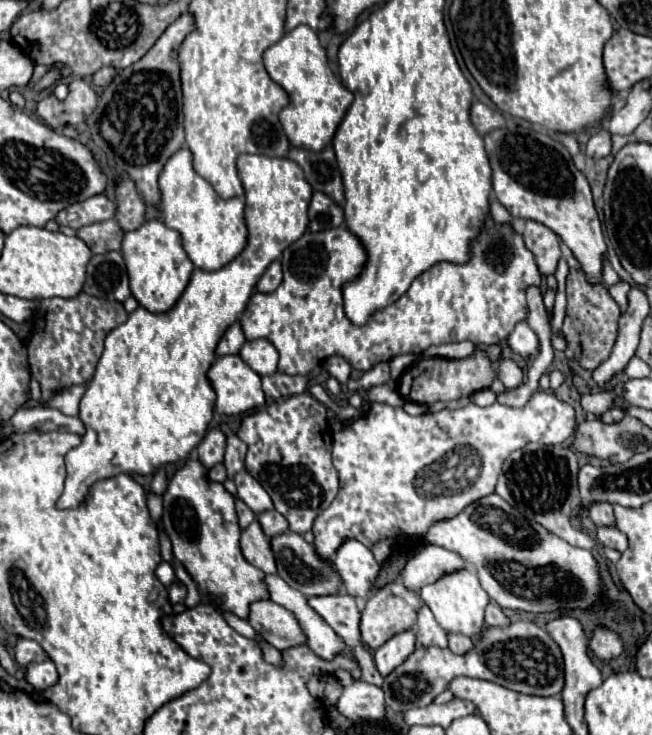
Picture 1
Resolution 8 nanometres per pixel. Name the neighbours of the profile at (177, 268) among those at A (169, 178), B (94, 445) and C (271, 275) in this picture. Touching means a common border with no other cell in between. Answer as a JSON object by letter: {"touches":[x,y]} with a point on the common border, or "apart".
{"A":{"touches":[180,238]},"B":{"touches":[174,303]},"C":"apart"}

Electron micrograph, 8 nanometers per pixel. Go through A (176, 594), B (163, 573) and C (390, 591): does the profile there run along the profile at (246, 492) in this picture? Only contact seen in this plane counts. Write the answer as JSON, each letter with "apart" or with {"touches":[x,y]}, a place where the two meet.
{"A":"apart","B":"apart","C":"apart"}

